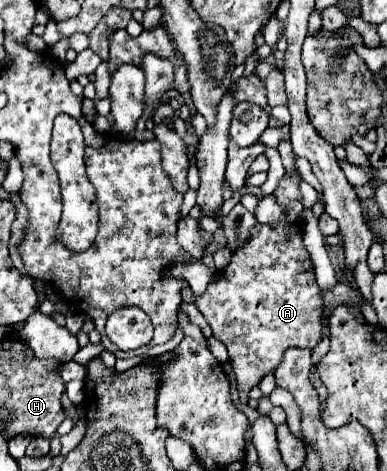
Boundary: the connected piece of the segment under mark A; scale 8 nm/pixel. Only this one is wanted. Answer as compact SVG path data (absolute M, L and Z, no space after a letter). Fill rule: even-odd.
M299 171L285 173L273 193L277 203L283 209L283 219L277 225L261 225L257 223L251 229L251 235L243 247L239 247L229 265L219 271L213 281L209 283L207 291L199 297L195 297L197 309L203 313L207 319L213 337L225 343L229 351L229 363L235 371L237 377L237 391L239 391L239 401L247 405L249 401L249 391L261 383L263 375L269 371L275 371L275 367L281 363L285 349L289 347L301 347L301 349L313 349L321 341L321 309L323 309L323 299L315 291L311 283L317 283L315 271L313 271L313 261L309 251L303 245L303 231L297 223L293 223L287 217L287 207L291 201L301 201L301 191L299 191L301 175Z

